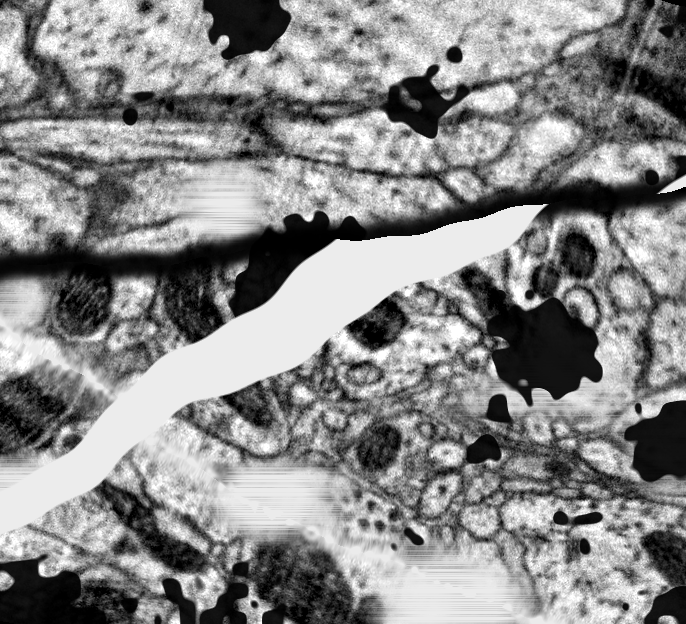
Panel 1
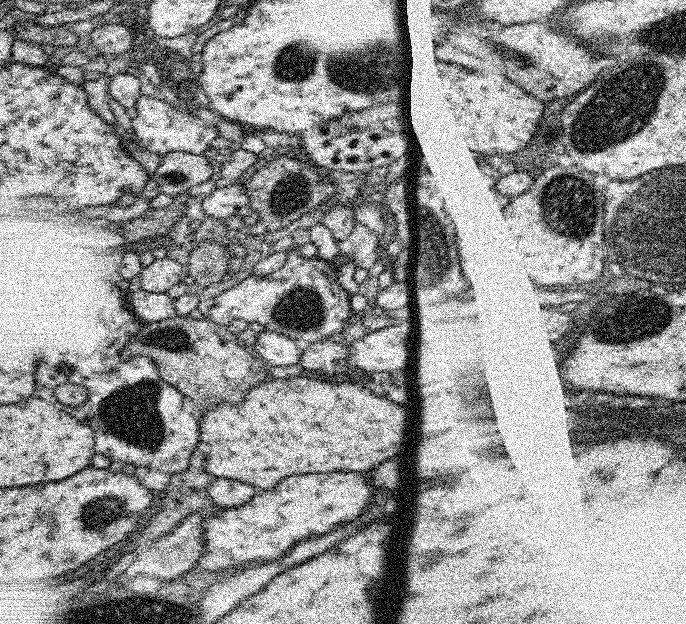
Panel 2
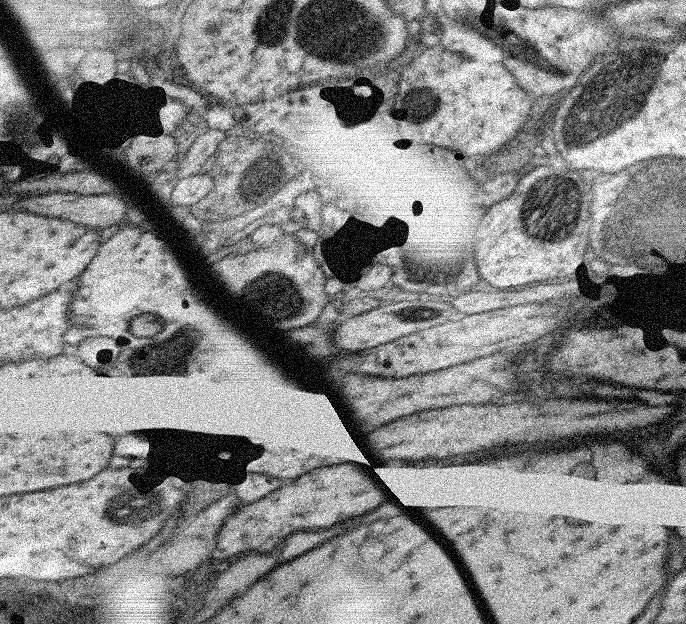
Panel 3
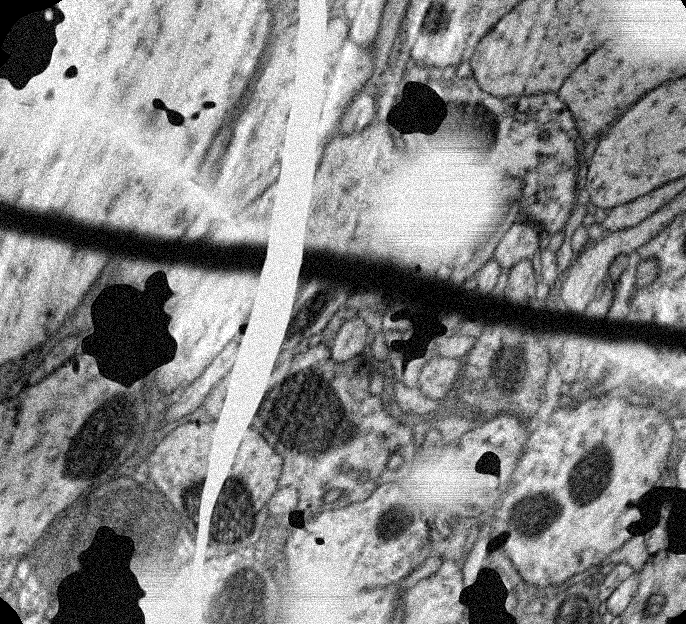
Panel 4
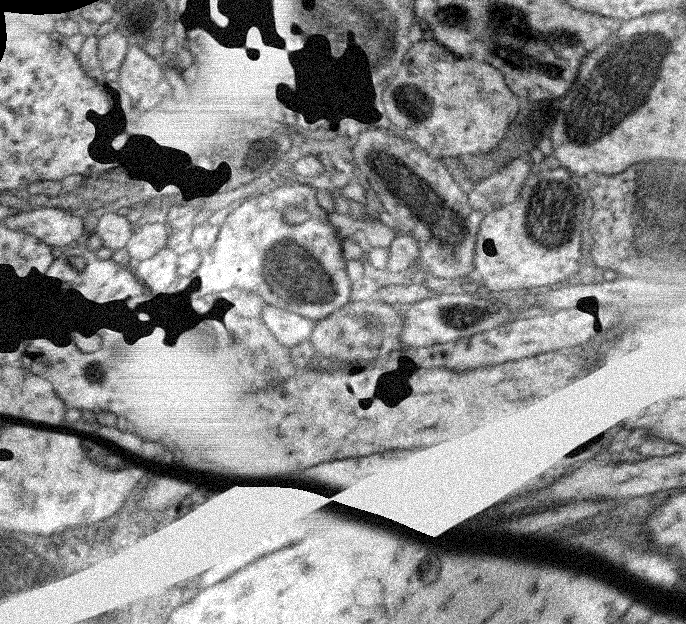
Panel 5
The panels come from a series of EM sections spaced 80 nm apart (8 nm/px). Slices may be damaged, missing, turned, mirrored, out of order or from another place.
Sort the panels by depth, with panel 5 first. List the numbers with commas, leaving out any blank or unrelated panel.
5, 1, 3, 2, 4

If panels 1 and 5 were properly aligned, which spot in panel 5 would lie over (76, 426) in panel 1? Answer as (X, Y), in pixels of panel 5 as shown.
(553, 87)

